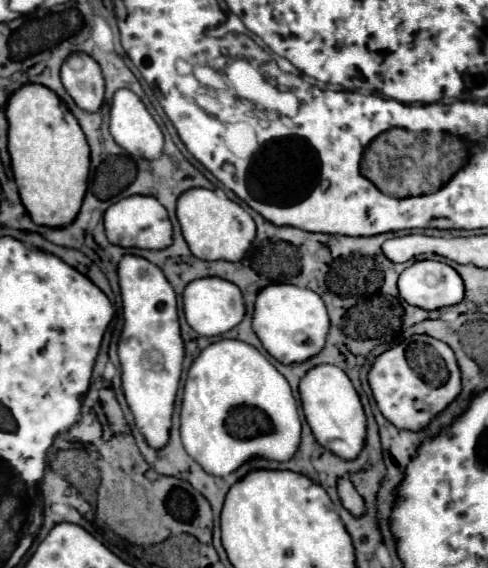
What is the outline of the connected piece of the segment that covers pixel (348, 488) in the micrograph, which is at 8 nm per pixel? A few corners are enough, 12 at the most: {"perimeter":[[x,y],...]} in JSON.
{"perimeter":[[349,478],[337,480],[343,506],[355,516],[363,512],[363,498]]}

